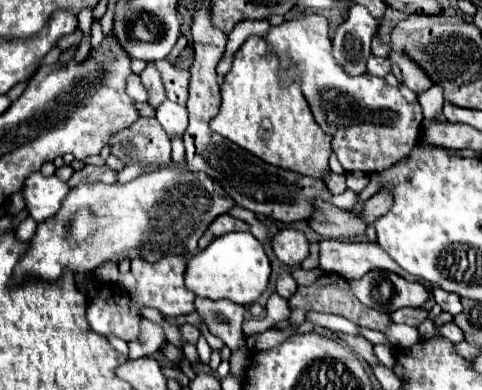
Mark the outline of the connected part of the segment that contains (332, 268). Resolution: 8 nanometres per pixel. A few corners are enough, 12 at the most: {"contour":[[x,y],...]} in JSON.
{"contour":[[320,241],[320,267],[344,279],[398,267],[376,243]]}

